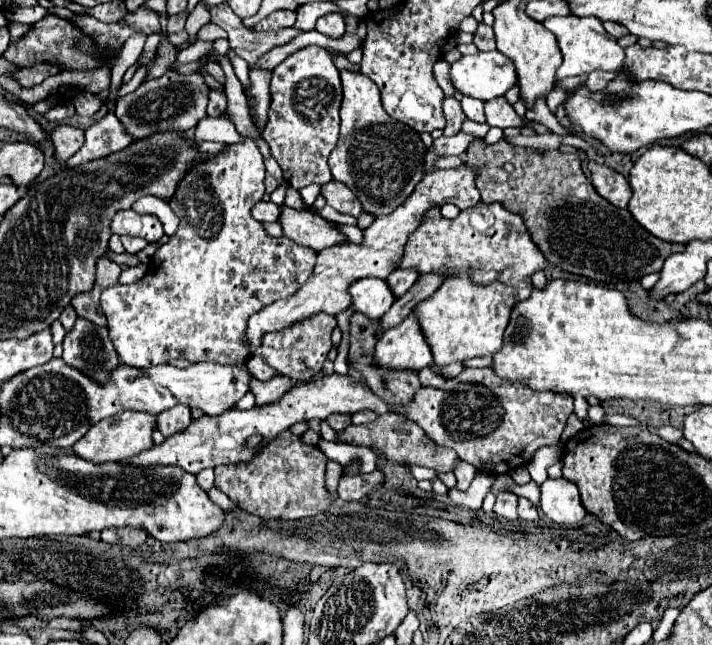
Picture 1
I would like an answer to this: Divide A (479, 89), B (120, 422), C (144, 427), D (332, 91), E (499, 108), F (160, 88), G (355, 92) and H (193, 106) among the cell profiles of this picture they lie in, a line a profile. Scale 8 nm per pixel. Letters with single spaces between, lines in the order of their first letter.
A
B C
D
E
F H
G

